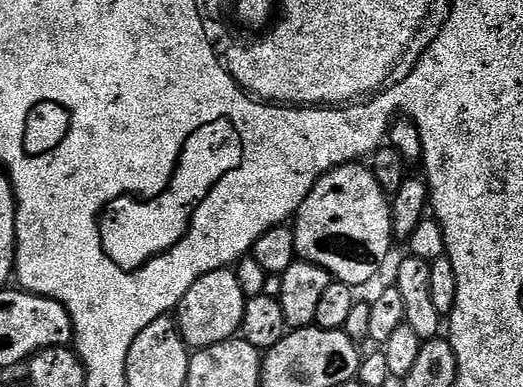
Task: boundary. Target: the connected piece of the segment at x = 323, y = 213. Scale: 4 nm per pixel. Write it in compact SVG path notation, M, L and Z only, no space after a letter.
M364 164L337 166L322 175L294 215L294 244L305 262L321 266L338 282L359 288L384 266L392 250L392 208L389 195Z

